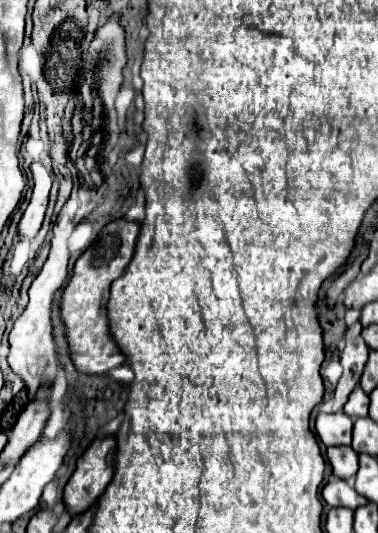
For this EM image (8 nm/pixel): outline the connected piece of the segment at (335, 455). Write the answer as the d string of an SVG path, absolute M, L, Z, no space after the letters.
M351 446L327 448L327 458L337 478L351 478L357 474L357 452Z

